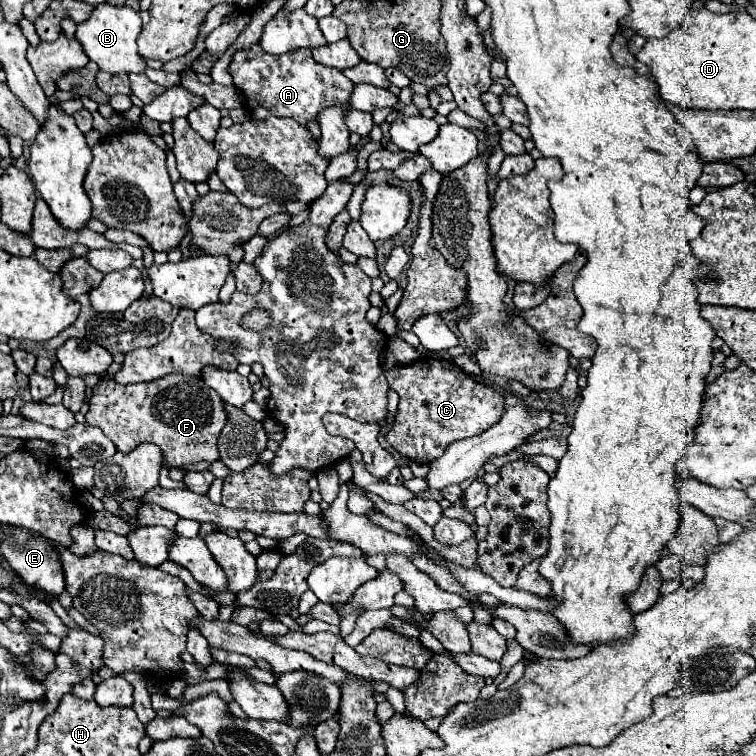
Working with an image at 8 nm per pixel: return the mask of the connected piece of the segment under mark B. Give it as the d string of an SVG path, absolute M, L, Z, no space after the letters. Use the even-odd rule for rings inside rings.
M102 3L94 7L90 19L80 23L76 29L76 39L82 43L86 55L100 67L100 71L120 75L120 73L144 73L146 59L138 53L136 39L142 31L142 19L130 7L114 7Z

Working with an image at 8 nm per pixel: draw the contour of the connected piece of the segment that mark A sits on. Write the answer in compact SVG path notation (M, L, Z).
M254 43L250 51L234 53L230 75L234 77L234 85L246 97L246 105L252 117L292 117L300 125L306 125L306 121L314 121L318 111L328 105L348 103L354 89L354 83L350 83L350 79L346 79L342 71L334 71L332 67L328 69L314 63L312 49L290 51L286 55L266 55L262 47Z

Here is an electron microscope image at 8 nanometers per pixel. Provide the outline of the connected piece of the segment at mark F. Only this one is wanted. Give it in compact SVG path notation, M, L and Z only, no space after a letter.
M166 375L154 383L134 385L100 379L92 389L86 423L100 427L122 453L132 451L138 443L154 443L162 449L168 467L184 467L220 459L216 441L226 425L226 411L220 395L192 375Z

